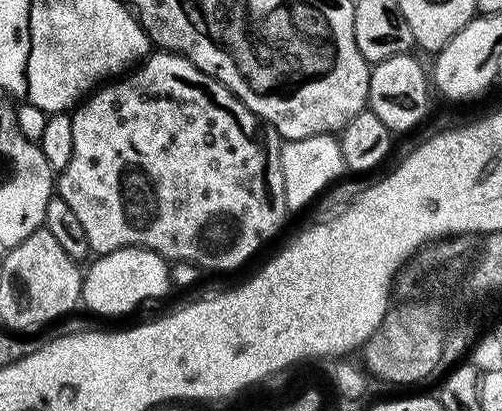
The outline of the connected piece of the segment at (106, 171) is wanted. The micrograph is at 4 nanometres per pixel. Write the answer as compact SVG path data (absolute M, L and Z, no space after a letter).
M149 53L135 70L136 74L129 73L124 76L129 78L121 77L119 80L101 85L75 107L72 114L74 148L70 152L70 164L66 164L66 168L59 171L55 179L55 193L62 200L66 200L66 205L74 211L74 216L78 216L82 229L86 232L86 244L93 255L109 254L127 246L141 246L161 254L169 263L193 262L204 272L236 270L239 266L246 265L279 232L280 225L284 222L284 214L289 213L284 195L283 174L278 168L272 170L272 194L268 191L268 158L264 155L263 140L256 135L256 126L258 127L256 115L252 114L250 108L246 108L246 104L242 104L242 100L238 100L238 96L231 94L221 82L199 70L189 58L184 58L180 54Z

